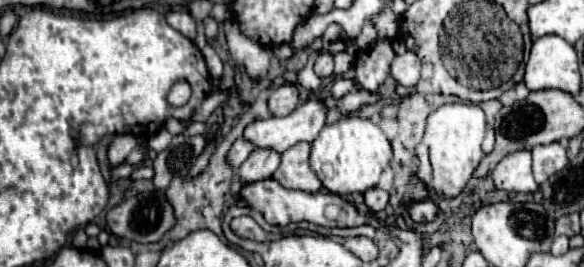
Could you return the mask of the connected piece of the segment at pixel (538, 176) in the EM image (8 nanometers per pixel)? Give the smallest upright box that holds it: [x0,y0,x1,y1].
[533,142,567,180]

